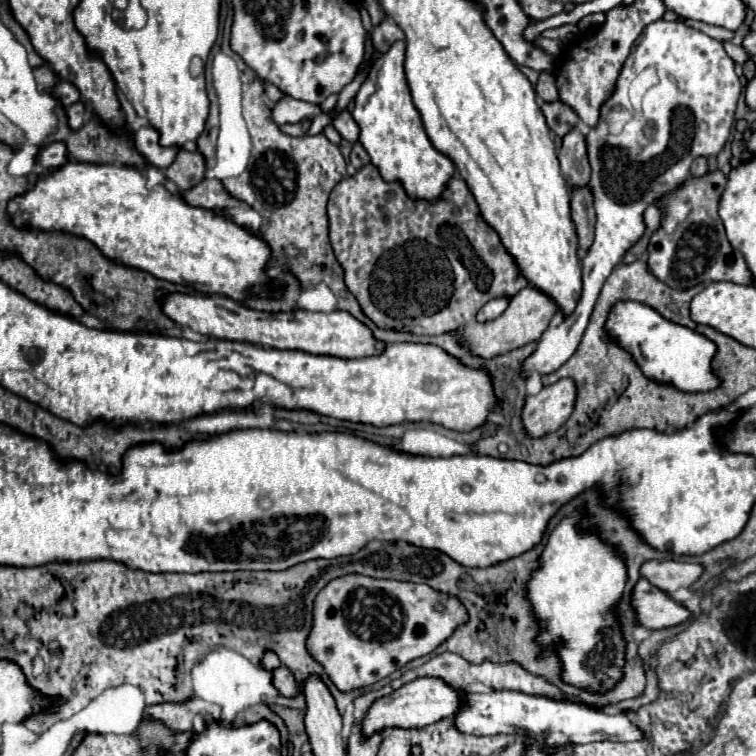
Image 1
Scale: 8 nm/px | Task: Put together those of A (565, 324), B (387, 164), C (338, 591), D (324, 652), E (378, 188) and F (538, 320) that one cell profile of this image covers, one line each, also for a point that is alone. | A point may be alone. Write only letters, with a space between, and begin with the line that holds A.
A
B
C D
E
F

